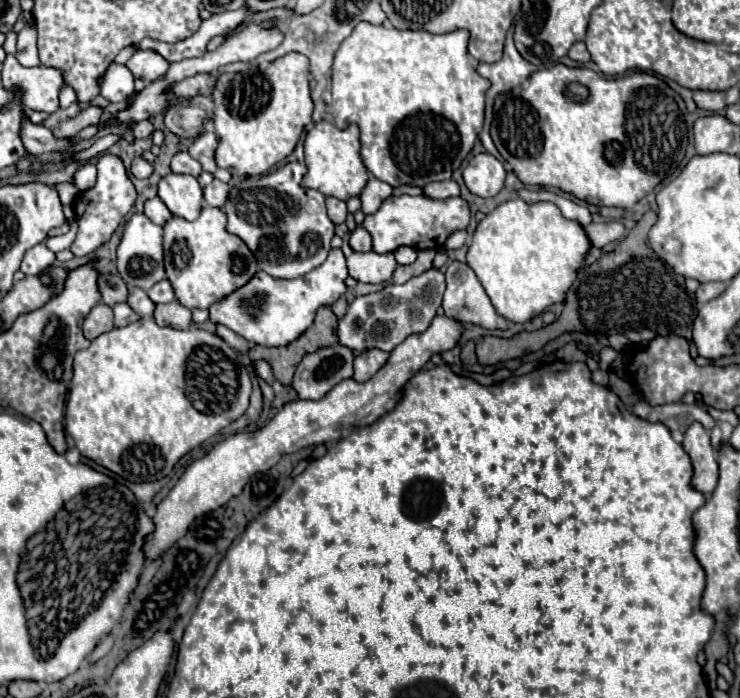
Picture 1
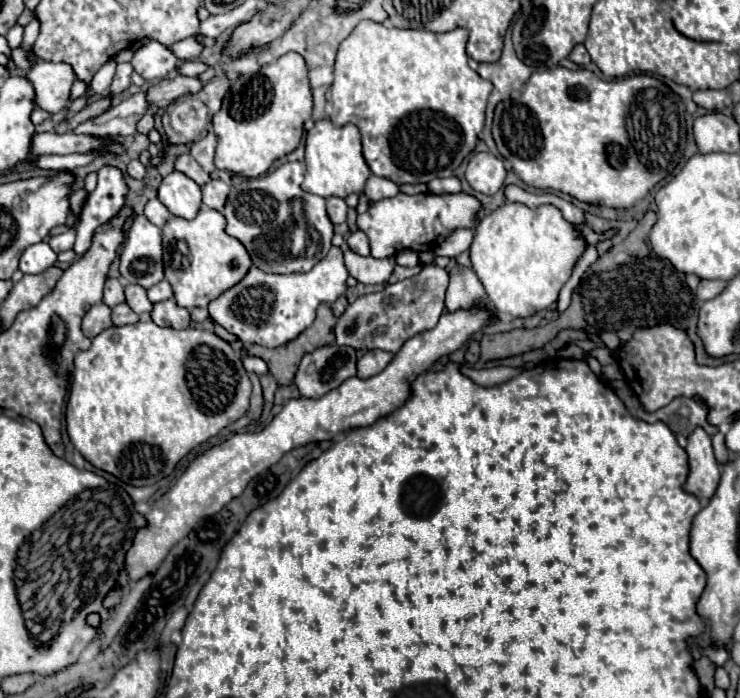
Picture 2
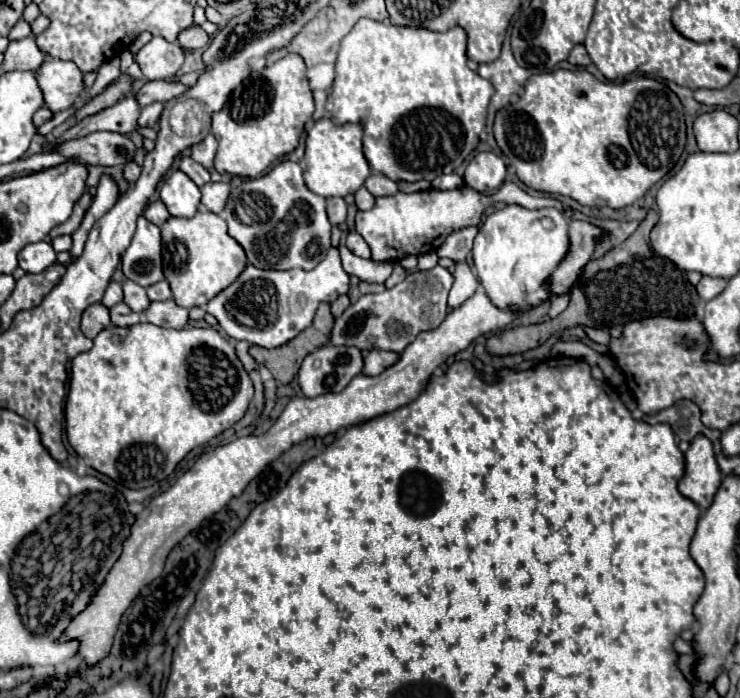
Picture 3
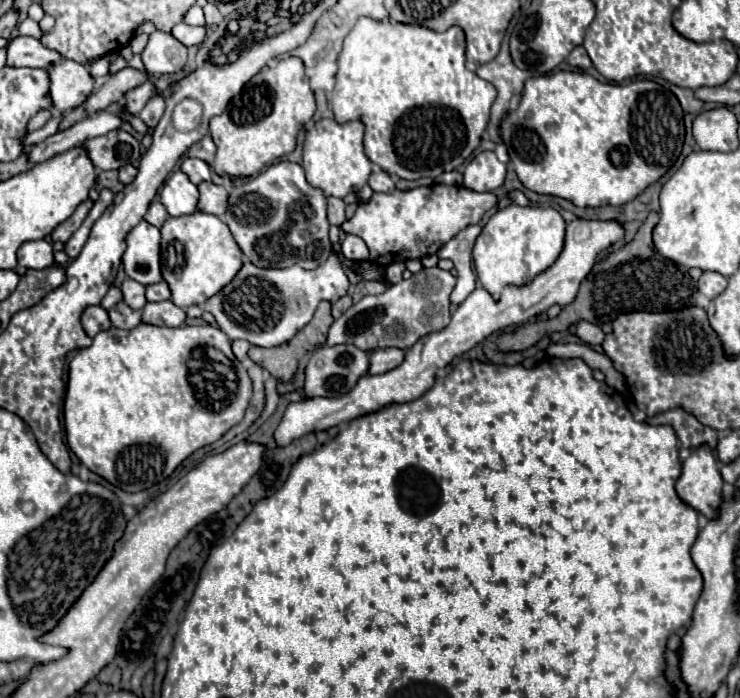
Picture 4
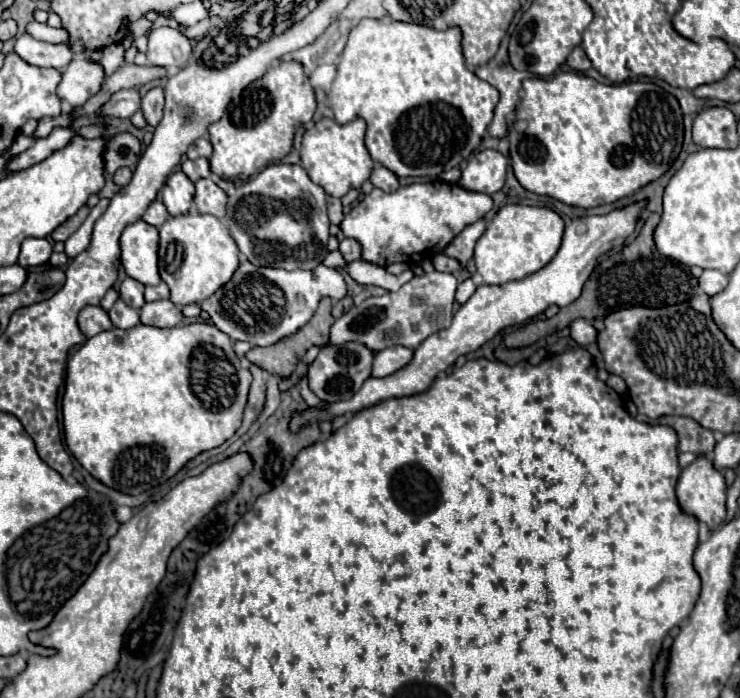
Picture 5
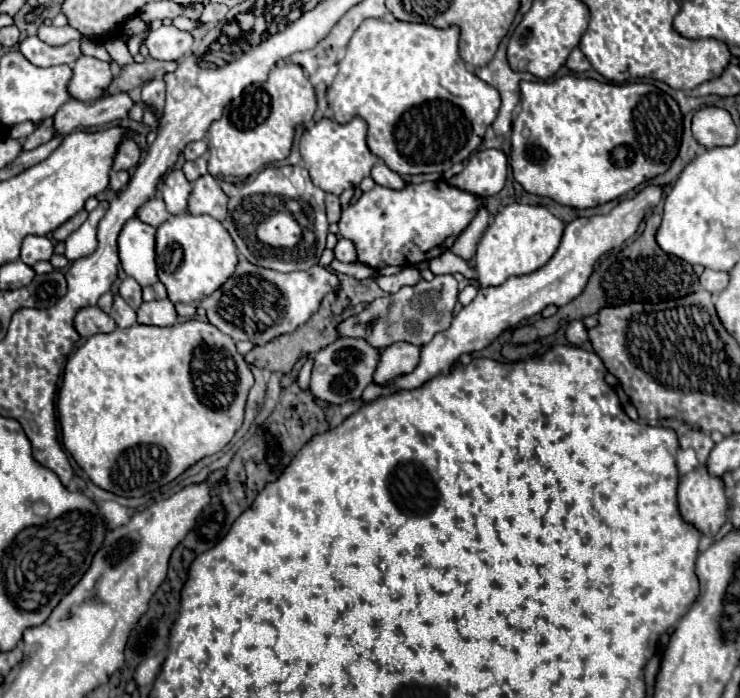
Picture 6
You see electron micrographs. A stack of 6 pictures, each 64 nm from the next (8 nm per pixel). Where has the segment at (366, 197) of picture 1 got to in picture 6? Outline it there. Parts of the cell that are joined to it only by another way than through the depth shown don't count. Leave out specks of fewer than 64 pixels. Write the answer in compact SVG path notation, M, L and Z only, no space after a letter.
M378 162L372 168L372 178L380 186L388 186L388 188L396 188L396 190L400 190L400 188L406 186L406 182L402 180L402 176L396 174L396 172L392 172L384 162Z

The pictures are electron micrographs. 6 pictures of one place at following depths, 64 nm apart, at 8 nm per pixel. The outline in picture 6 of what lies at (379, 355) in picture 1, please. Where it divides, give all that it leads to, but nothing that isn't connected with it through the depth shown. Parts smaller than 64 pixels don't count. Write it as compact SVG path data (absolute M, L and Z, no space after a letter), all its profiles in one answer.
M394 342L392 346L382 350L374 382L378 386L392 386L396 378L414 372L418 362L420 362L420 346L410 342Z

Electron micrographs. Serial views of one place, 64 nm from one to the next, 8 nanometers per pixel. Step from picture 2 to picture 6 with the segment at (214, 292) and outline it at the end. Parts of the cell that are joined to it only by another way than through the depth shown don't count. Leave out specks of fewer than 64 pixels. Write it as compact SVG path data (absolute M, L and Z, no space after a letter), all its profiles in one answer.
M184 212L170 216L156 230L158 278L166 286L172 302L196 302L210 296L234 274L236 264L236 246L228 230L212 216L192 216Z

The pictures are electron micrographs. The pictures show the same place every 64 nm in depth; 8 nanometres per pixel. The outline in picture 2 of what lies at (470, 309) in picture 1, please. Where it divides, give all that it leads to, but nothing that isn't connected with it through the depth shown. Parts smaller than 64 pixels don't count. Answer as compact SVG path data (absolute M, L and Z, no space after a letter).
M454 266L450 270L450 286L446 292L446 308L450 312L460 308L470 308L478 298L486 300L482 282L466 266Z

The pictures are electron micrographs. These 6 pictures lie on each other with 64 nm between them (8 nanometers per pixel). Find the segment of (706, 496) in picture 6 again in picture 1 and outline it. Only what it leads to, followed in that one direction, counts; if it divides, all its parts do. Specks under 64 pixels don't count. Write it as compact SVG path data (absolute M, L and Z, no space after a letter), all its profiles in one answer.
M696 422L686 430L682 446L688 452L694 468L692 488L702 492L704 496L712 494L718 482L718 462L716 452L710 446L710 434L704 430L702 424Z

